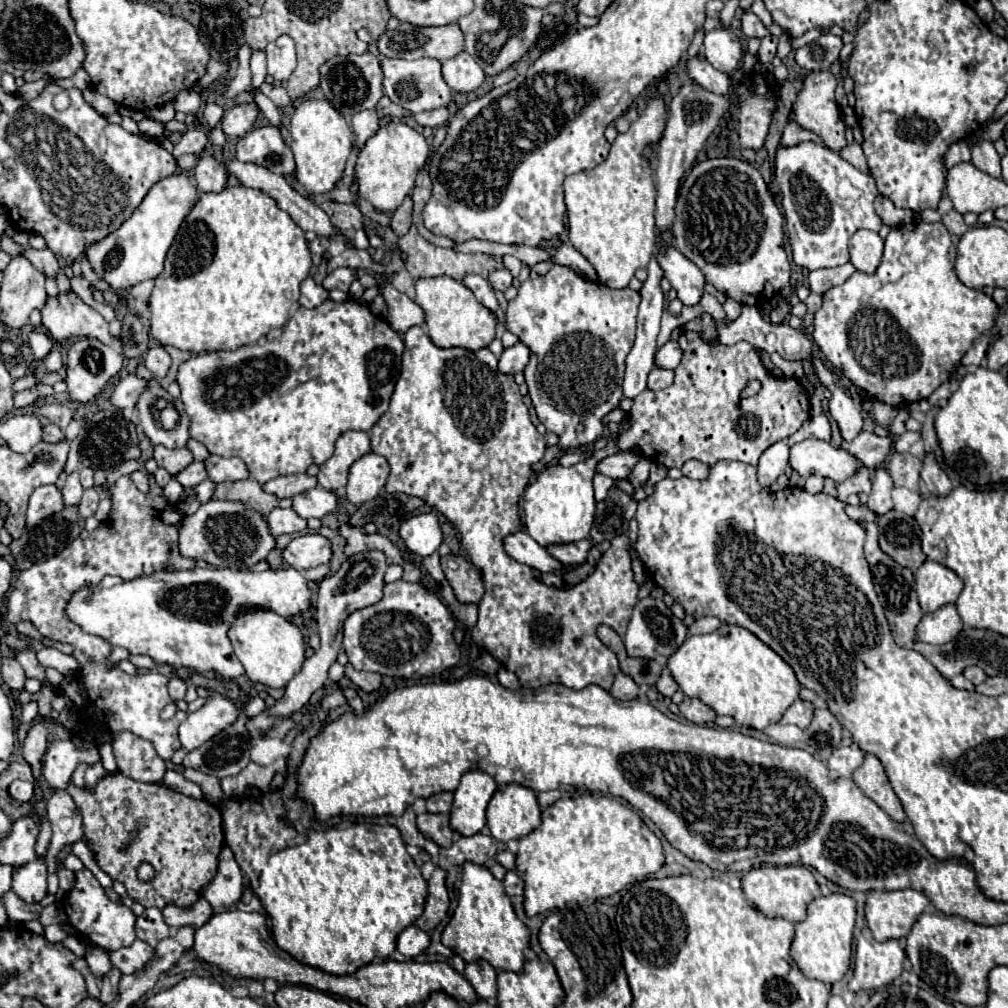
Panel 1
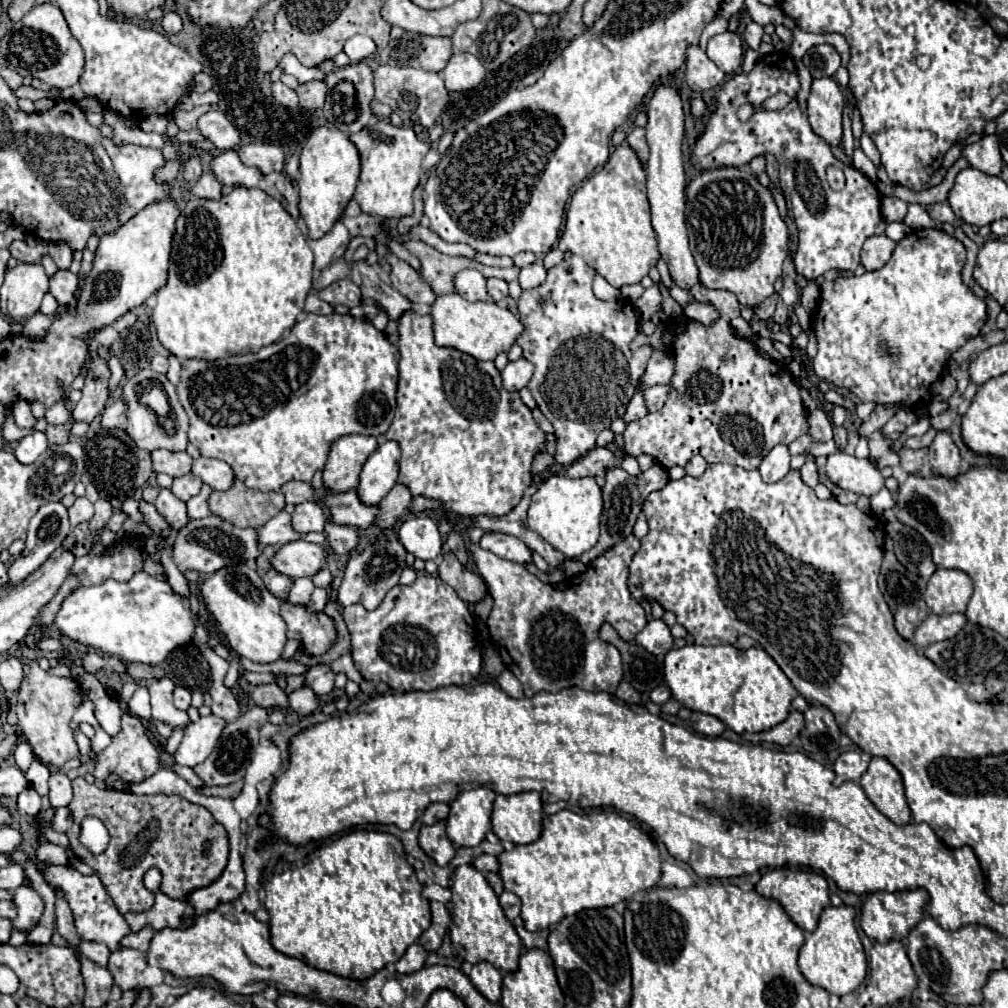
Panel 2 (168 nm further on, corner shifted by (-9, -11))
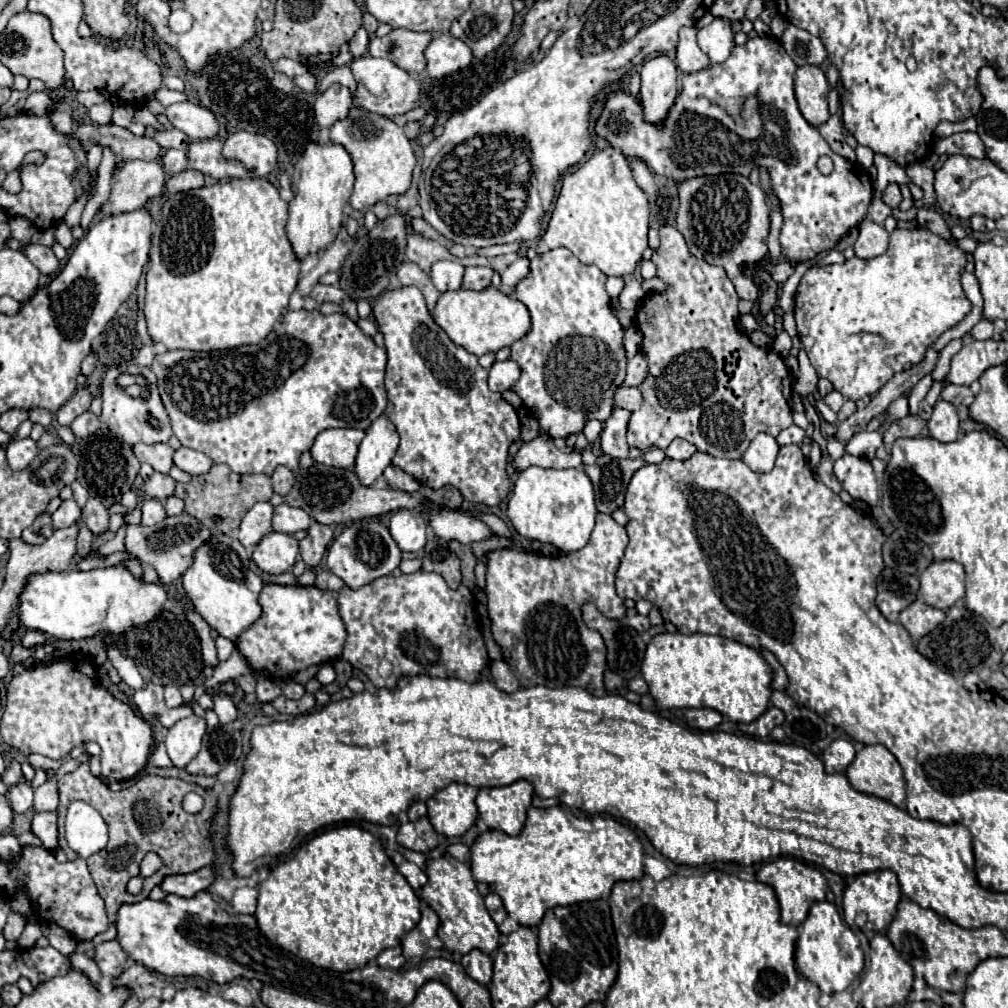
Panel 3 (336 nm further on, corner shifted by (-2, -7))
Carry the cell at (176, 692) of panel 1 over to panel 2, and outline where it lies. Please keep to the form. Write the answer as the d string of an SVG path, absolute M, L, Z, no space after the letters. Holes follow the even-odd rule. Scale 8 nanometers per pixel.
M178 686L178 688L174 690L174 704L176 704L176 708L188 710L188 708L190 708L190 698L192 698L192 694L190 694L188 688Z

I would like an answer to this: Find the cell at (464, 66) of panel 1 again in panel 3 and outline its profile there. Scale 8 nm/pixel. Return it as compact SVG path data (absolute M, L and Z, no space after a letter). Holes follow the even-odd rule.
M439 34L425 48L425 58L427 74L439 80L469 66L473 54L463 40L457 40L451 34Z

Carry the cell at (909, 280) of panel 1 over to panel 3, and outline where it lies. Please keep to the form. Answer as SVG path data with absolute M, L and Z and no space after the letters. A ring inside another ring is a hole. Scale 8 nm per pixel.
M917 226L917 228L895 228L891 232L891 242L889 242L889 250L883 254L883 256L877 256L877 258L871 258L871 260L861 260L857 256L845 260L843 264L827 264L827 266L813 266L805 272L805 276L801 278L797 290L795 290L795 296L793 296L793 314L795 314L795 324L797 324L797 332L799 332L799 338L801 342L805 344L805 352L809 356L809 362L811 366L817 370L817 376L819 378L827 378L833 388L837 392L841 392L845 398L849 400L863 400L863 398L869 398L869 396L875 396L887 380L893 378L893 374L901 372L901 370L909 370L911 366L919 364L927 352L927 348L949 328L957 326L969 312L971 312L971 302L967 300L963 288L961 288L961 274L965 270L965 264L967 264L967 258L965 258L965 252L959 250L957 246L951 246L947 240L931 234L927 228L923 226Z

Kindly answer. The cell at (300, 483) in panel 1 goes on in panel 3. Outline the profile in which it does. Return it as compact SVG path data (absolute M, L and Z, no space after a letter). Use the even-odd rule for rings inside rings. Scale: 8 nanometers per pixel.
M275 468L271 480L273 480L273 490L275 490L277 494L285 496L285 494L293 488L295 476L293 476L293 472L291 472L289 468Z

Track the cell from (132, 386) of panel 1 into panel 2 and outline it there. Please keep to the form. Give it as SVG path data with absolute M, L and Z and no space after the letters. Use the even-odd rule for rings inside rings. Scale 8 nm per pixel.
M120 398L120 400L114 400L112 404L108 404L104 408L104 414L102 414L102 426L104 428L126 428L126 402Z

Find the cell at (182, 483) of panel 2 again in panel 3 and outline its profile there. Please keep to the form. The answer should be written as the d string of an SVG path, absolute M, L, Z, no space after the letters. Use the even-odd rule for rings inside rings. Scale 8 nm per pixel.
M153 472L151 478L143 480L139 490L155 500L167 500L169 496L173 496L175 490L175 480L169 474L161 474L161 472Z

